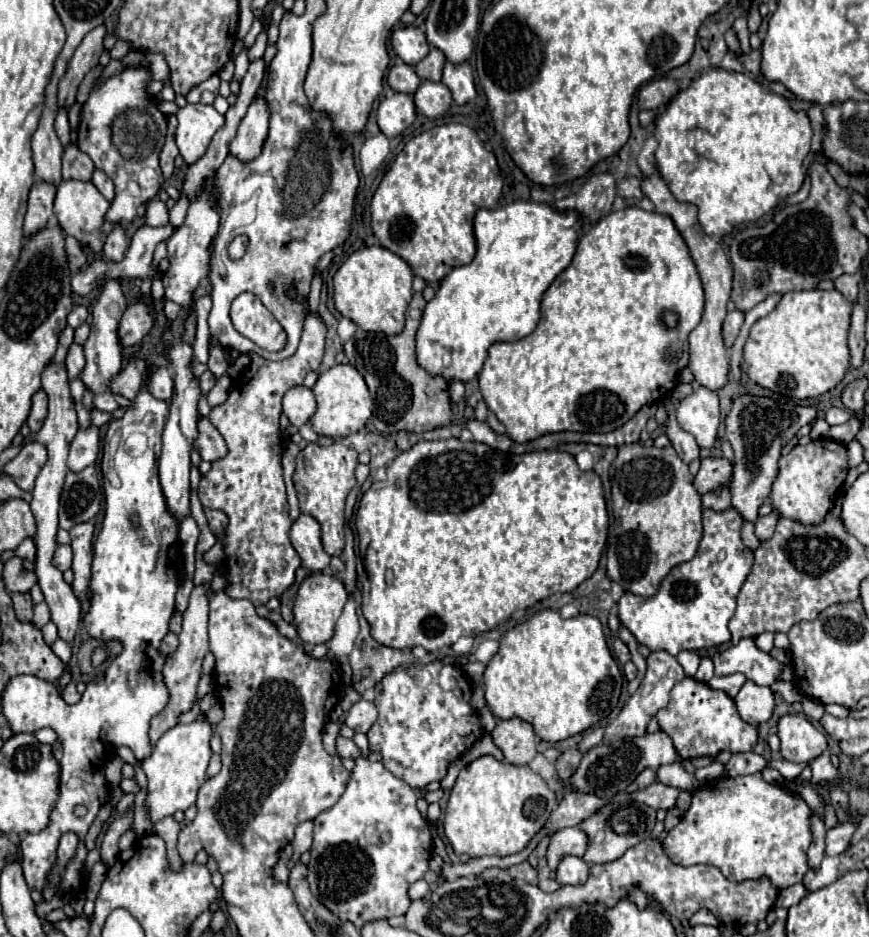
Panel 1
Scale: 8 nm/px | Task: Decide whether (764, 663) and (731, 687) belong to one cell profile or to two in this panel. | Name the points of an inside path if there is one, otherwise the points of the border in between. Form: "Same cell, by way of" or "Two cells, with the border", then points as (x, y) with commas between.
Two cells, with the border (715, 676), (727, 676), (734, 675), (735, 673), (742, 673), (748, 680)

